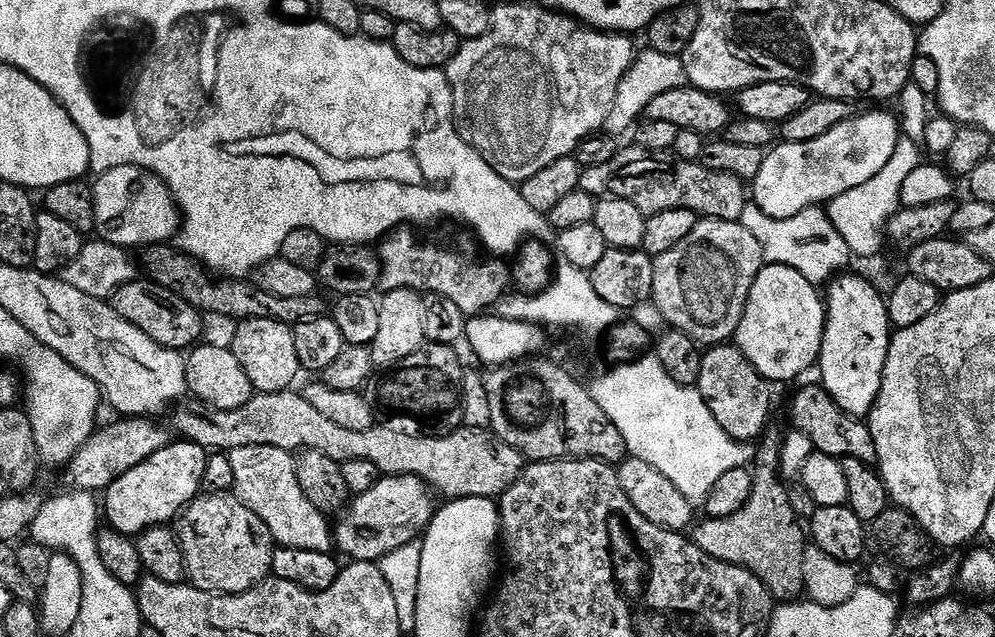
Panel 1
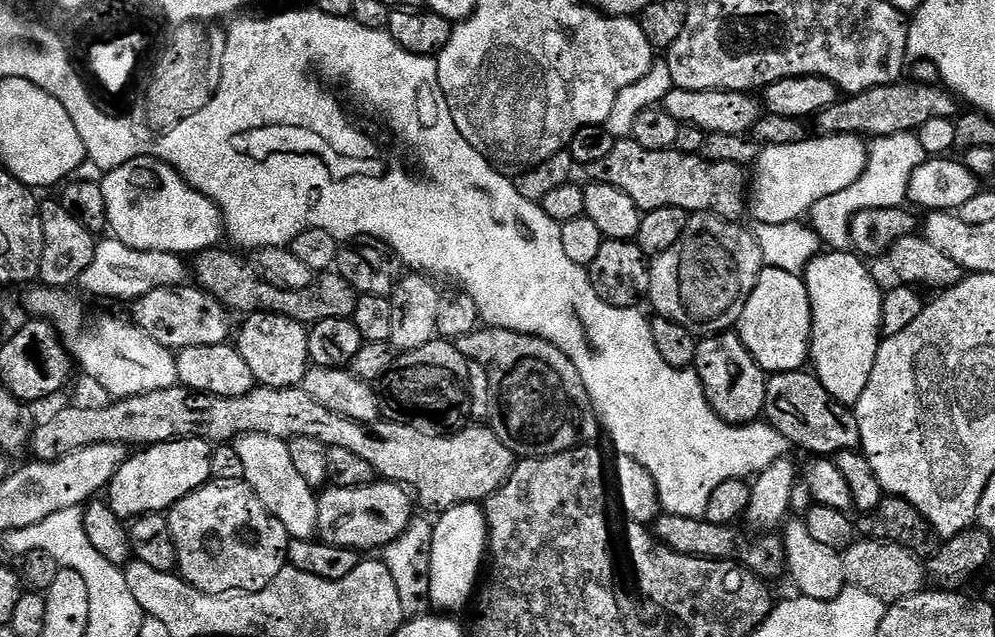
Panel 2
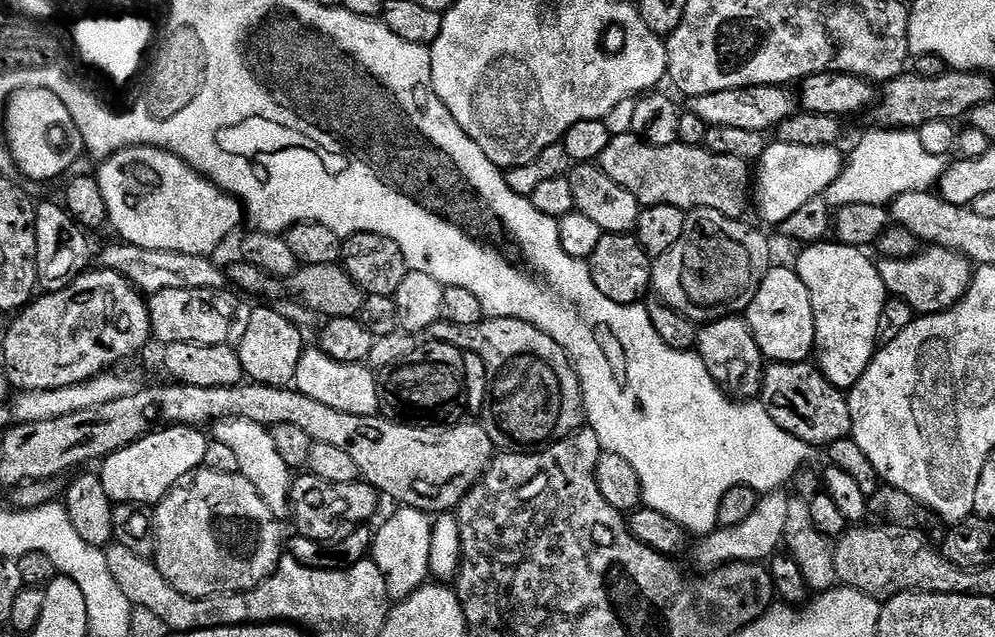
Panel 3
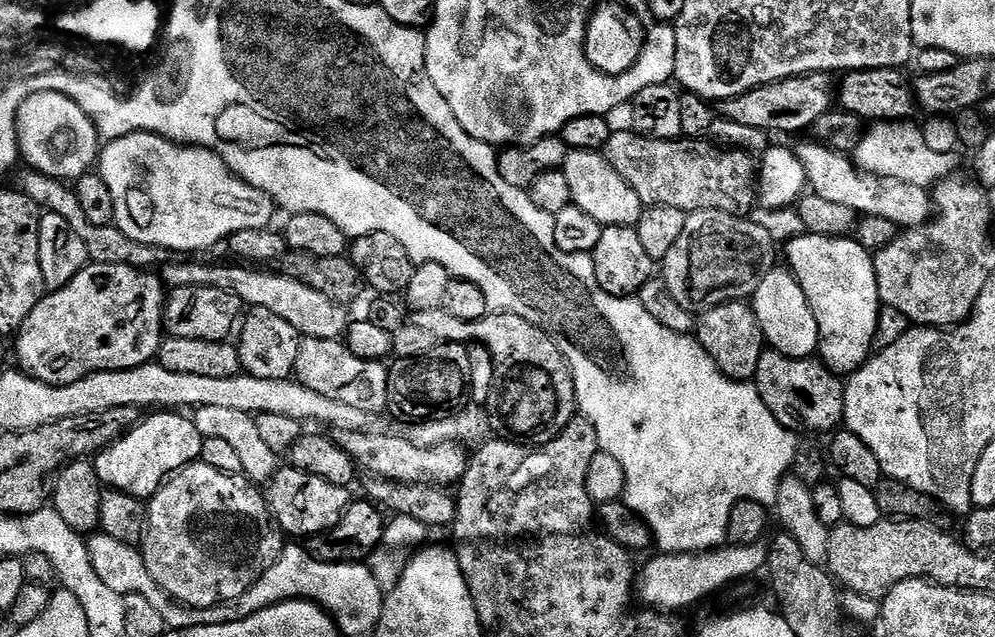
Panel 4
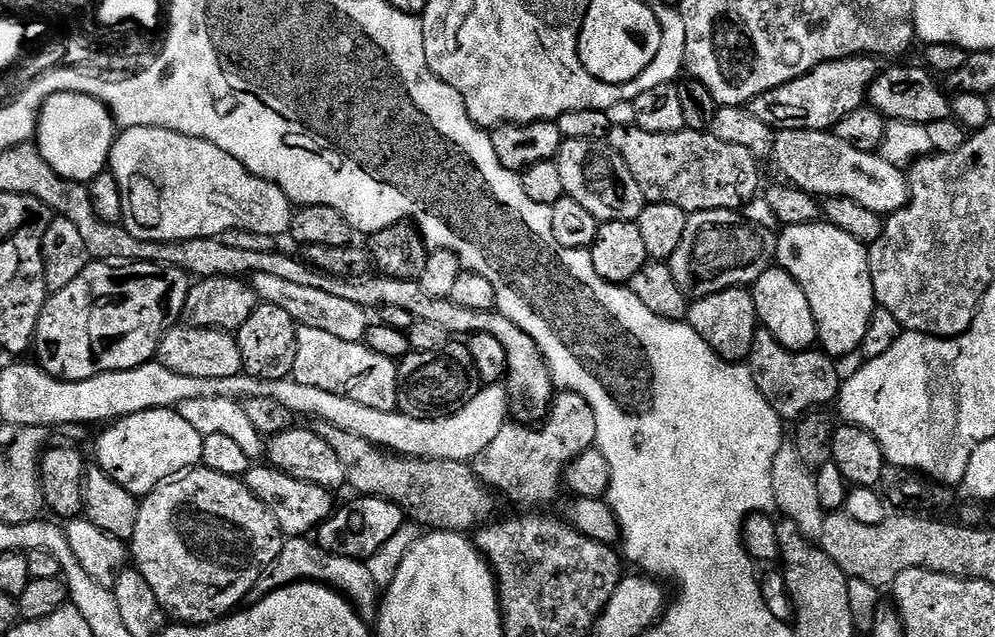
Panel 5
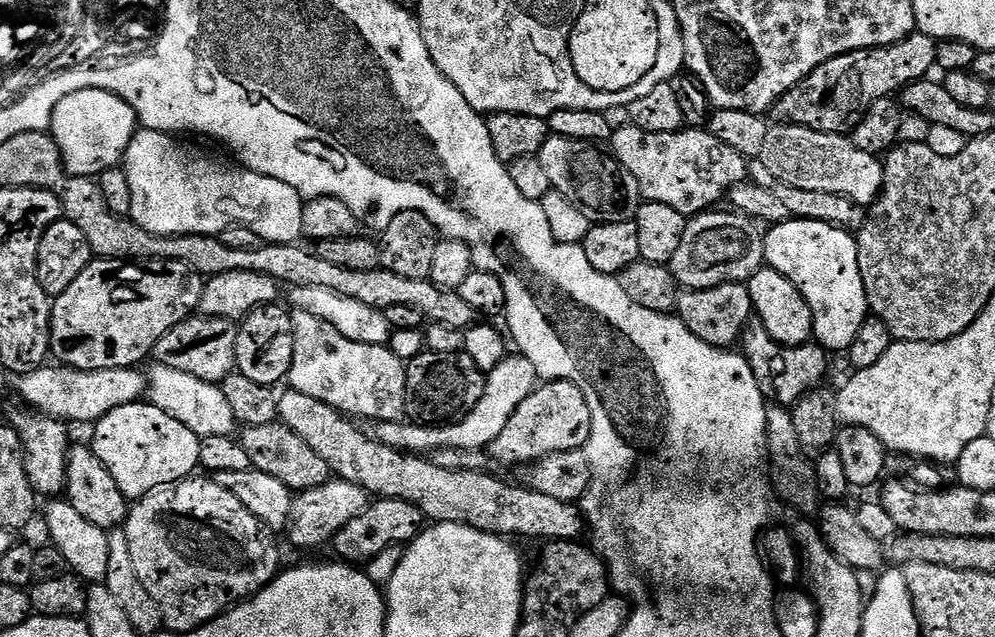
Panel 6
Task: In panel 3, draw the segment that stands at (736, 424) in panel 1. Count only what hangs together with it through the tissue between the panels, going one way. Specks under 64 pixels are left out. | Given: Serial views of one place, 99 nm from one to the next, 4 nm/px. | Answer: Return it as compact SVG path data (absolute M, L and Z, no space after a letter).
M743 315L723 316L703 325L696 333L695 351L725 396L736 402L752 402L761 395L766 361Z

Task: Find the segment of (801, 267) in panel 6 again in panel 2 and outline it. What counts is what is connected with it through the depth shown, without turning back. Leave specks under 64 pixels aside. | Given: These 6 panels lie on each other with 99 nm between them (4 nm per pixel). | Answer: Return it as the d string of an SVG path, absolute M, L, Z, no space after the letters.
M824 250L804 268L802 279L812 302L812 347L814 374L839 404L854 406L870 382L882 339L884 292L855 251Z

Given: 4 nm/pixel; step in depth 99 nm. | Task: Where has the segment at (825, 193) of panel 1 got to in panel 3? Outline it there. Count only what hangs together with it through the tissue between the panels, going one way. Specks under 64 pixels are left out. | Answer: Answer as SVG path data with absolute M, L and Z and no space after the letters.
M779 142L769 143L758 161L754 172L754 208L768 224L779 226L792 214L798 213L806 202L816 196L824 196L827 189L843 171L846 156L839 147L786 146Z

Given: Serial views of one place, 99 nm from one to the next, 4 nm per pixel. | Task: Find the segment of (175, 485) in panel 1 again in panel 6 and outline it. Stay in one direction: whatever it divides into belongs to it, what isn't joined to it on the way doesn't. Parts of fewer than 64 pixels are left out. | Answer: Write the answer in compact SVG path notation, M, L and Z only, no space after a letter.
M137 402L118 406L118 410L110 410L101 420L95 421L90 446L94 454L98 454L98 462L110 470L110 478L118 482L118 490L127 496L129 501L135 502L141 496L160 488L163 484L176 484L180 480L187 480L200 468L200 441L182 422L170 418L158 406L147 402Z

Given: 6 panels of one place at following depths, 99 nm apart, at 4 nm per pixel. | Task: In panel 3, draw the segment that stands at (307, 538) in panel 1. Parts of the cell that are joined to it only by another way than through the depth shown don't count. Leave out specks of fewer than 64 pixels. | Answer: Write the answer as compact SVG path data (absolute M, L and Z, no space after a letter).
M234 418L216 421L211 425L210 436L212 440L222 442L222 446L227 446L235 454L238 458L240 475L252 483L258 494L262 494L262 502L270 506L272 513L278 518L287 517L290 512L294 472L278 455L271 431L258 422L246 422L242 418Z

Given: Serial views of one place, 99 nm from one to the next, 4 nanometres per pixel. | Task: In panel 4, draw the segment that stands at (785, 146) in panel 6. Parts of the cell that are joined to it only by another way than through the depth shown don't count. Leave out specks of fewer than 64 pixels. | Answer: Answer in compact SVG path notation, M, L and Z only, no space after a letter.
M815 142L795 145L794 151L802 162L802 170L808 179L807 187L826 202L838 202L850 206L860 216L890 218L897 229L907 230L927 224L930 219L930 192L922 186L895 181L894 178L872 176L863 172L845 153L835 152Z

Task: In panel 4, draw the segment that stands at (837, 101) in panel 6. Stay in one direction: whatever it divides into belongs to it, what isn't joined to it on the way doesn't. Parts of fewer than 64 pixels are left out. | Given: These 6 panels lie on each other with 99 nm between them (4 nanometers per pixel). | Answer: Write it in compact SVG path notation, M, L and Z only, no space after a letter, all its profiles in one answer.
M811 72L809 76L791 76L788 80L779 80L773 84L763 84L741 96L721 100L718 104L720 116L730 118L730 122L739 122L745 126L754 126L758 130L775 132L804 132L811 129L822 114L833 111L834 80L823 72Z

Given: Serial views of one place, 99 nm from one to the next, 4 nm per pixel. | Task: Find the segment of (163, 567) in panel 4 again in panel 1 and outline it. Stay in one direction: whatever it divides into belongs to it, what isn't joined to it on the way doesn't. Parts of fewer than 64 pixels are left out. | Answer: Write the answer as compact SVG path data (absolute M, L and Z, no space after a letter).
M201 494L180 513L178 517L178 535L180 537L180 549L184 555L184 562L188 566L187 579L193 588L200 588L203 592L214 592L222 596L237 596L243 592L248 592L251 588L256 588L263 580L269 579L272 570L272 559L277 550L277 543L272 539L270 530L266 526L266 522L262 522L262 518L258 518L258 514L254 514L254 510L250 510L240 501L235 494Z

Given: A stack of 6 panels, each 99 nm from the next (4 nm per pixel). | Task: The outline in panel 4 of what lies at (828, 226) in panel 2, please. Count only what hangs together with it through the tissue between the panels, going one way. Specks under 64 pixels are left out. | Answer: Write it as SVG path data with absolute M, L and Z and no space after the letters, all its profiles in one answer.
M878 122L871 125L860 140L854 153L857 167L872 176L894 178L914 186L929 189L937 181L953 175L959 168L960 154L937 154L926 143L924 131L912 122Z

